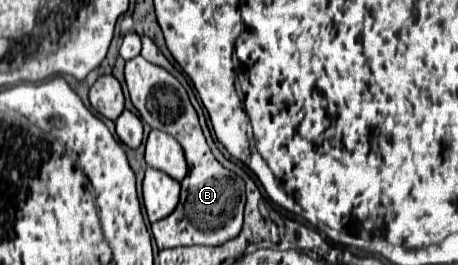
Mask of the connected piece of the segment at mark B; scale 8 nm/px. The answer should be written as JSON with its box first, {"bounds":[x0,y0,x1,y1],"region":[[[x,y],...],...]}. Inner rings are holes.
{"bounds":[125,55,245,249],"region":[[[141,55],[127,61],[125,83],[131,103],[141,113],[141,119],[153,129],[173,135],[181,143],[189,167],[189,173],[181,183],[181,201],[177,209],[169,217],[151,225],[157,247],[169,249],[179,245],[223,245],[225,241],[235,239],[243,225],[245,183],[239,175],[227,171],[213,157],[185,87],[169,71],[145,61]]]}

